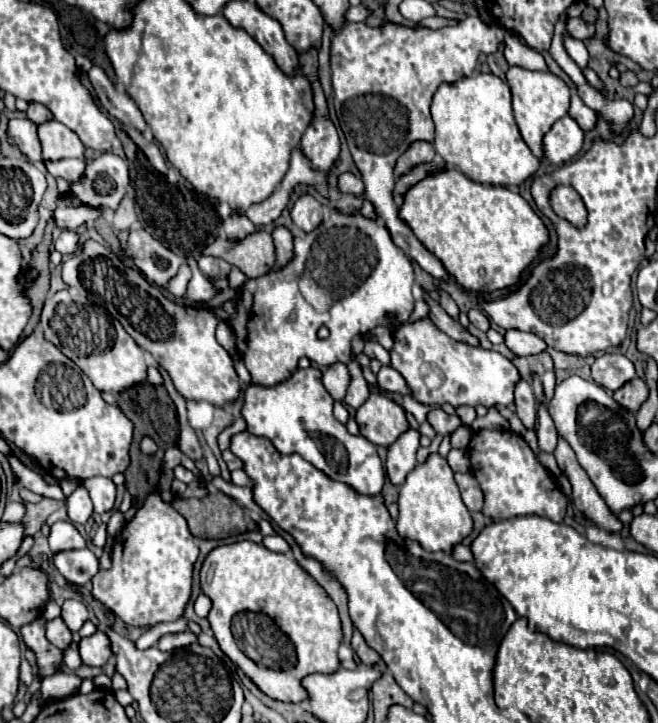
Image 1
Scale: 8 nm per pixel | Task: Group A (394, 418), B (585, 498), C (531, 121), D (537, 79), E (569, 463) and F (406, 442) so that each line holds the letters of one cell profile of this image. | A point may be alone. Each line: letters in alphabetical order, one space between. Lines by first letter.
A
B E
C D
F

